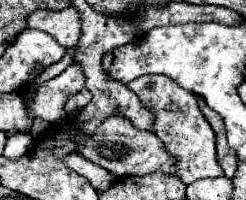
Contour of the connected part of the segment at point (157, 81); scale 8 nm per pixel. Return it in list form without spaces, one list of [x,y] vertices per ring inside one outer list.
[[[139,76],[129,84],[129,88],[141,98],[145,108],[155,112],[155,134],[175,160],[175,176],[183,184],[223,176],[215,158],[215,132],[205,120],[199,108],[199,98],[193,92],[187,92],[167,76]]]

